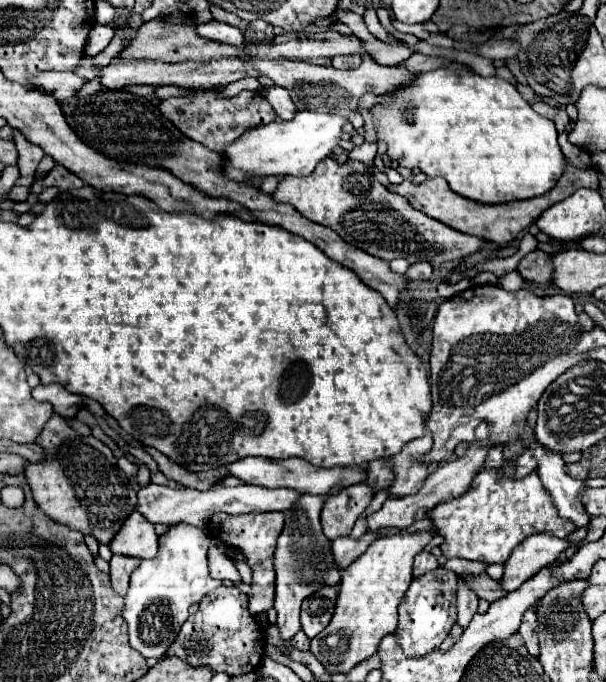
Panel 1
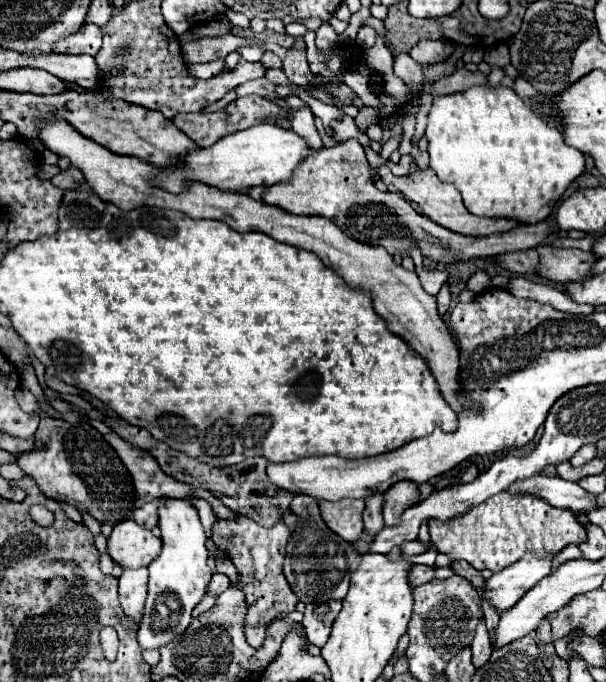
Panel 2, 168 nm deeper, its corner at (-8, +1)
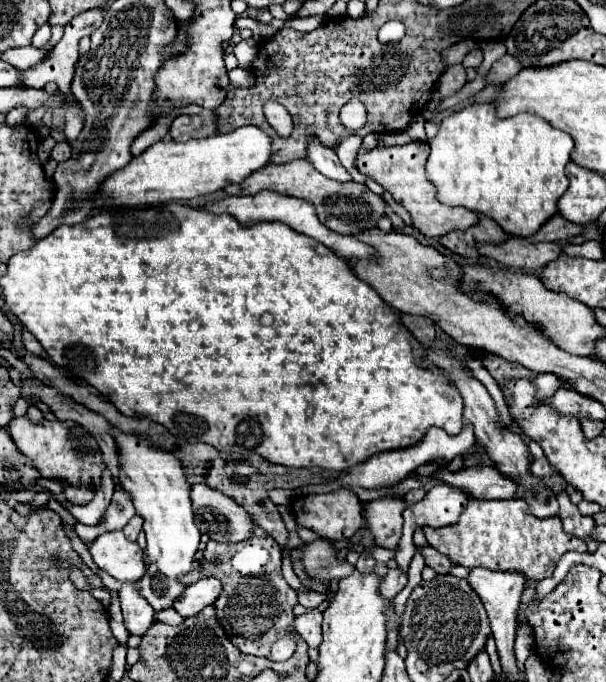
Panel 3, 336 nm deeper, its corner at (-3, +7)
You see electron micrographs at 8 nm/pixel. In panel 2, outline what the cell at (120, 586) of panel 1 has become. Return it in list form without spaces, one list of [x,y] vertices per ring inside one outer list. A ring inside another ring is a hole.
[[[128,568],[122,572],[120,576],[120,604],[124,608],[124,612],[134,618],[140,620],[140,614],[144,610],[144,600],[146,600],[146,582],[148,582],[148,568]]]

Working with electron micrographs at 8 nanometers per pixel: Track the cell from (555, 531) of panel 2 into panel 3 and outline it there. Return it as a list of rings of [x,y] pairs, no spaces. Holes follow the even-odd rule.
[[[469,500],[455,526],[423,528],[429,546],[445,554],[453,564],[465,568],[487,568],[493,572],[519,572],[525,578],[543,580],[555,570],[559,558],[569,552],[585,552],[587,546],[561,528],[559,518],[539,520],[525,514],[525,500]]]

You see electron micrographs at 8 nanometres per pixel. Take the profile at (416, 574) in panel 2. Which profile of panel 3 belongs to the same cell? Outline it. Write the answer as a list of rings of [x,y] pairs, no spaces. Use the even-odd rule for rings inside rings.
[[[393,568],[387,572],[387,576],[383,578],[381,586],[379,586],[379,594],[385,598],[385,600],[393,600],[407,584],[407,574],[401,572],[399,568]]]

